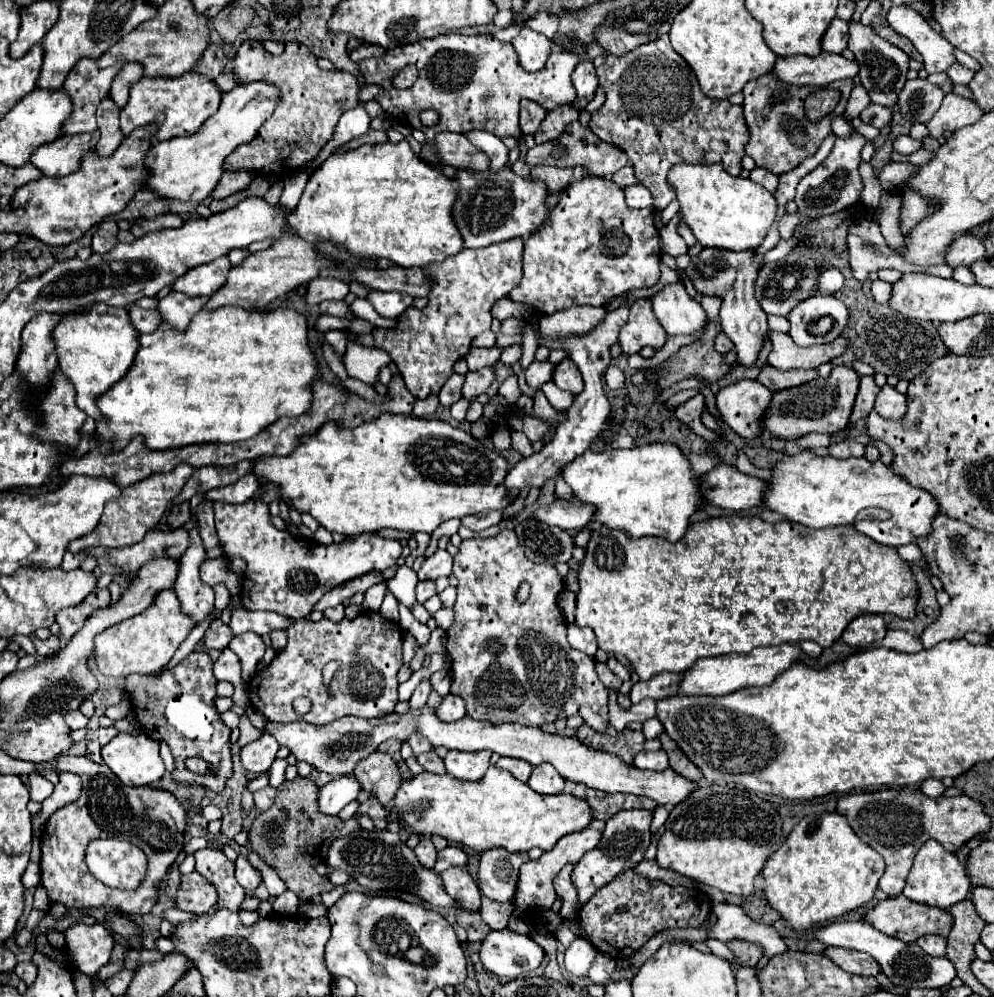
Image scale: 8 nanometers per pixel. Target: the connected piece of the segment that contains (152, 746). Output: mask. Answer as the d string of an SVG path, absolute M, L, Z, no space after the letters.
M118 733L106 747L102 747L102 759L124 785L150 785L164 775L158 745L158 741L144 733Z

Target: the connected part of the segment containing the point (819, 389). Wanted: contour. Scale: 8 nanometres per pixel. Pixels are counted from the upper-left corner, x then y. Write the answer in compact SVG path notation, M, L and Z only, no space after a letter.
M836 365L830 377L818 377L810 383L790 387L784 391L776 391L770 399L770 405L762 417L762 433L768 433L776 439L792 441L804 437L808 433L836 433L844 429L850 421L850 413L854 407L856 391L858 391L860 375L846 365Z

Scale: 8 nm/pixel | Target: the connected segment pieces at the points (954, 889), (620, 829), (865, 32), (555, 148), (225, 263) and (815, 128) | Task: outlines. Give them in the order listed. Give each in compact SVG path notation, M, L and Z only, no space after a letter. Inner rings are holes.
M934 839L926 841L914 857L914 865L910 869L910 875L908 875L908 881L904 887L904 895L910 901L922 903L922 905L948 909L950 905L966 899L968 891L970 891L970 879L966 877L966 869L960 865L956 853L944 851L942 845Z
M630 809L616 813L606 821L606 829L602 833L598 847L588 851L572 871L572 881L578 889L580 905L584 905L598 887L604 887L618 873L632 869L636 863L644 859L644 851L650 845L650 819L652 819L652 811Z
M848 21L848 29L850 29L850 39L848 39L848 49L854 53L856 63L860 65L860 83L862 87L868 91L870 101L884 105L884 107L892 107L898 99L898 93L902 91L904 83L906 83L906 71L908 71L908 55L894 47L888 41L882 41L874 29L870 25L862 25L860 21Z
M574 121L566 127L566 135L562 135L556 141L548 141L542 145L536 145L534 149L530 149L526 153L526 161L534 167L534 165L554 165L554 167L586 167L590 175L598 175L598 177L610 177L614 173L618 173L626 163L628 157L620 155L620 151L614 149L614 145L598 139L588 127L584 127L580 121Z
M228 257L214 259L212 263L204 263L202 267L194 267L186 271L186 275L180 275L174 279L172 289L180 291L190 297L202 297L202 295L212 295L218 285L226 281L226 273L230 269Z
M772 73L762 75L742 89L744 93L744 117L750 131L750 141L746 143L746 155L750 155L758 167L782 175L798 167L806 157L814 155L820 143L832 133L830 119L832 115L822 117L820 121L810 121L804 113L804 99L816 89L794 89L778 85ZM776 95L786 95L784 101L778 101Z

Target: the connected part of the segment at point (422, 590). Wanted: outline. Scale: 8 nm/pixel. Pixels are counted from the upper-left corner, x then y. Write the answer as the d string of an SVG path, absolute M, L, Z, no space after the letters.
M420 581L420 583L416 585L418 603L424 603L424 601L430 599L432 595L436 595L436 583L434 583L434 581Z

